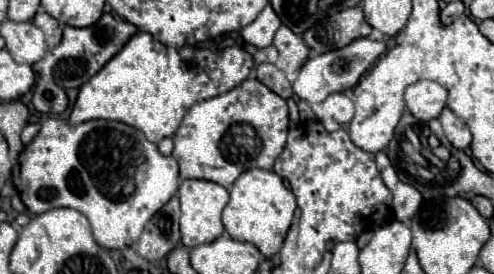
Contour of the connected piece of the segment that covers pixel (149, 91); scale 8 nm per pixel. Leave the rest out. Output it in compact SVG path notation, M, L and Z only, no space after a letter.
M136 33L88 83L82 85L68 121L74 125L90 119L122 121L126 125L140 129L148 141L158 143L160 139L172 137L176 133L178 125L182 123L182 117L194 103L234 89L250 75L252 67L254 67L252 55L240 49L238 45L226 47L222 51L210 51L210 49L198 49L198 47L194 47L194 51L170 49L168 45L162 45L160 41L150 37L150 33Z

